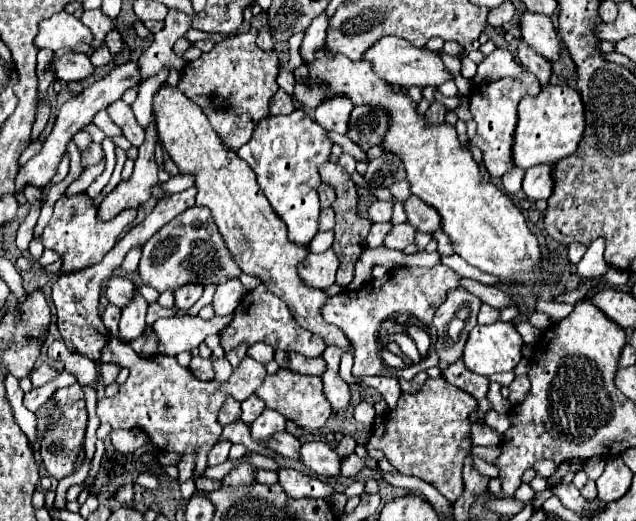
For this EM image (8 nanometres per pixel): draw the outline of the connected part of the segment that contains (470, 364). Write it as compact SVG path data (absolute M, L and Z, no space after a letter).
M514 323L476 325L464 347L464 365L478 375L512 371L522 359L522 337Z

